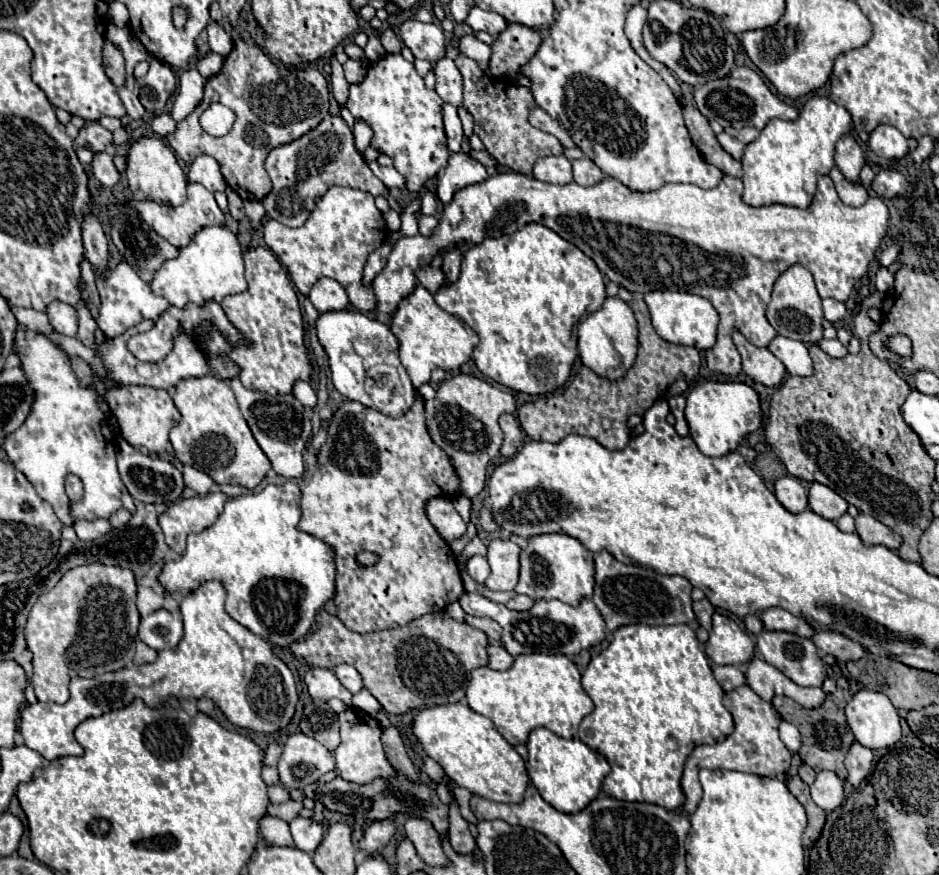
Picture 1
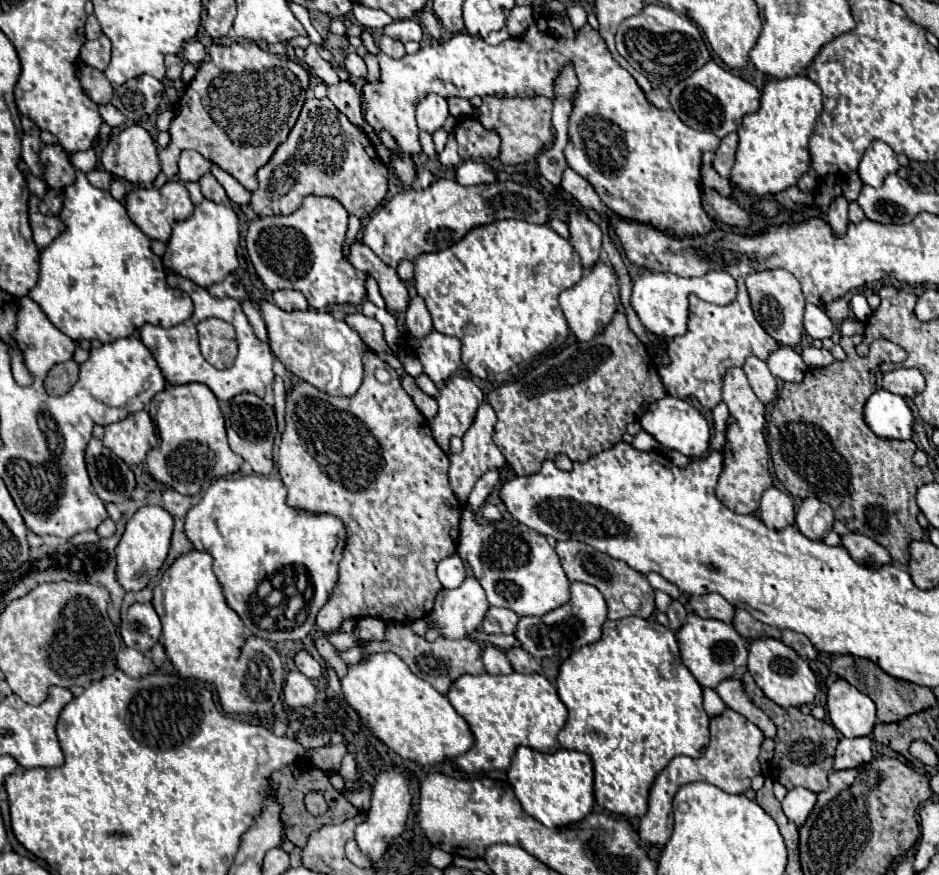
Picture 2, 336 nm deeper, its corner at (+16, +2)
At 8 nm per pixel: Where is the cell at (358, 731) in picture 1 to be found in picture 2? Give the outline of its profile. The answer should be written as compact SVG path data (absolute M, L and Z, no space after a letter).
M348 752L340 764L340 770L338 774L344 778L344 780L358 780L358 762L356 762L356 754L354 752Z

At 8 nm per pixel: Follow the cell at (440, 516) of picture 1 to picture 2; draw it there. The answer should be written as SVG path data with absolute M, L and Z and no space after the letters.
M464 508L458 554L470 564L472 574L480 580L492 606L510 608L518 616L544 616L570 598L570 580L560 566L556 550L542 534L530 528L514 526L504 520L480 524L476 522L476 514Z

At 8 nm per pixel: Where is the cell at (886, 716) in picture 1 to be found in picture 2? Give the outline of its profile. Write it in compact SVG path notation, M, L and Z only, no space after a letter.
M840 678L828 690L828 716L844 738L870 736L876 724L876 704Z

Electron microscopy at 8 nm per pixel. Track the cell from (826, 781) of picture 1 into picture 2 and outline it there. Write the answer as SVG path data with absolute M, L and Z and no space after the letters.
M798 786L786 794L786 798L782 800L782 810L792 822L796 822L796 826L802 826L808 814L812 812L814 804L816 804L816 794L810 792L808 788Z

